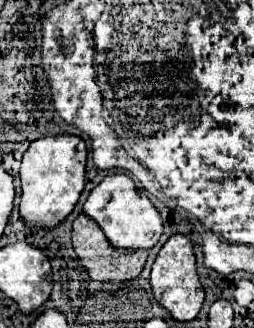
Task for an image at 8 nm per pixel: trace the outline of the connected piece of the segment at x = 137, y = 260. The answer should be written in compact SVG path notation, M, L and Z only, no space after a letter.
M80 213L74 219L72 245L74 245L78 259L86 267L90 279L96 279L96 281L116 283L116 281L134 279L140 275L140 271L144 269L144 263L148 259L146 249L110 249L110 241L106 241L106 235L102 233L102 229L98 229L98 225L94 225L94 221L90 221L90 217L86 217L84 213Z

